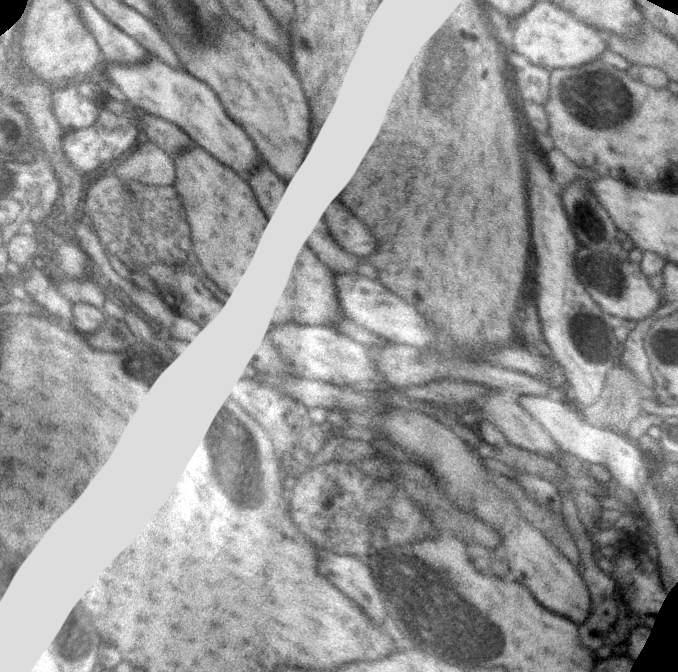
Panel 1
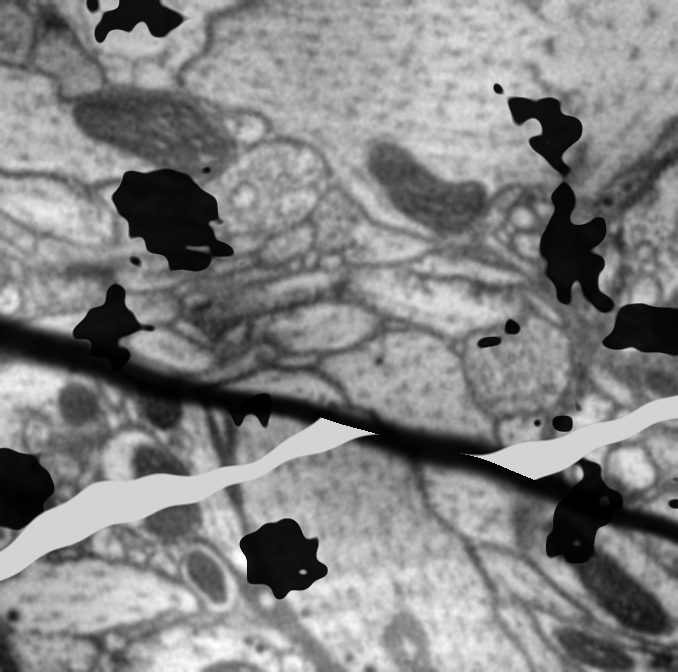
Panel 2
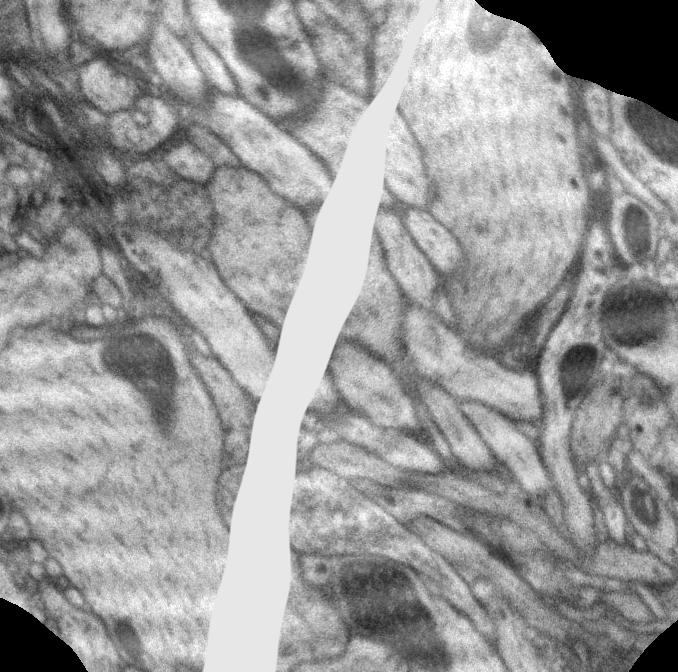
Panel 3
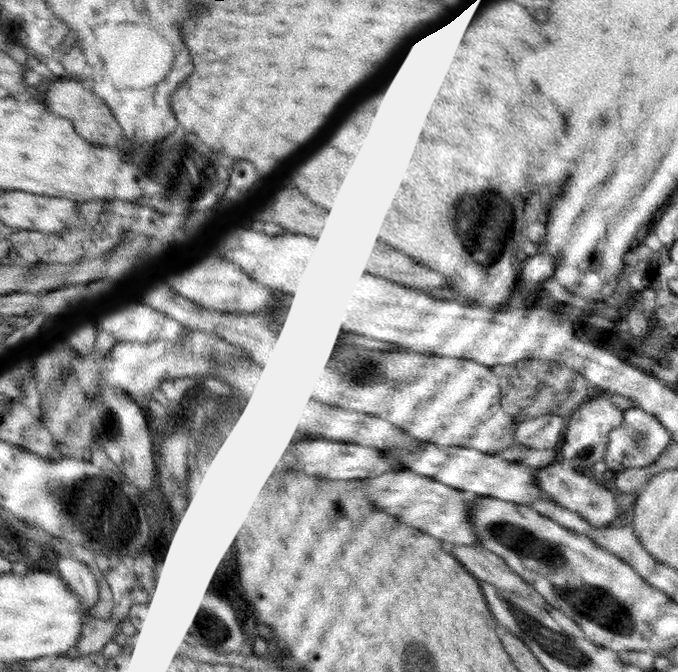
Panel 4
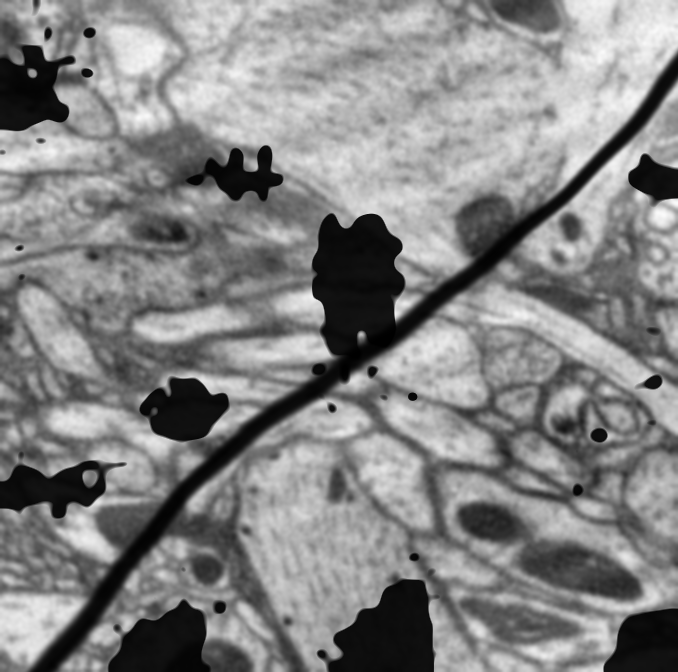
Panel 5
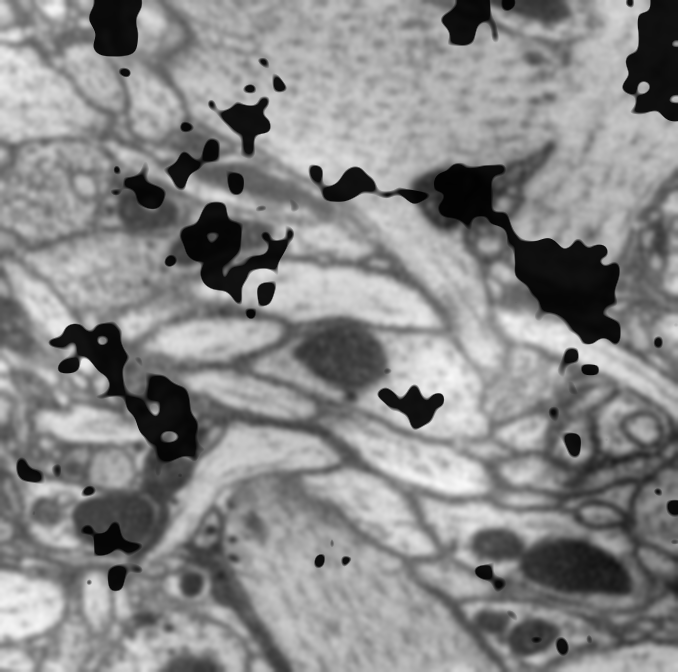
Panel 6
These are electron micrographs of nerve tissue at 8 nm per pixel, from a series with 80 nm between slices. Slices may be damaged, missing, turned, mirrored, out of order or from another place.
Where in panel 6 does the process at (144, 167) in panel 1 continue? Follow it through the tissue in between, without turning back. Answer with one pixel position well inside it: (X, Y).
(528, 434)

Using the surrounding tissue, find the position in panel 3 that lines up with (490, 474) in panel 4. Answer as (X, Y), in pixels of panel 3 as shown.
(273, 157)

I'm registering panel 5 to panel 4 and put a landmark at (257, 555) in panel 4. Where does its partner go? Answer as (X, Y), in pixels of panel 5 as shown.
(255, 503)

